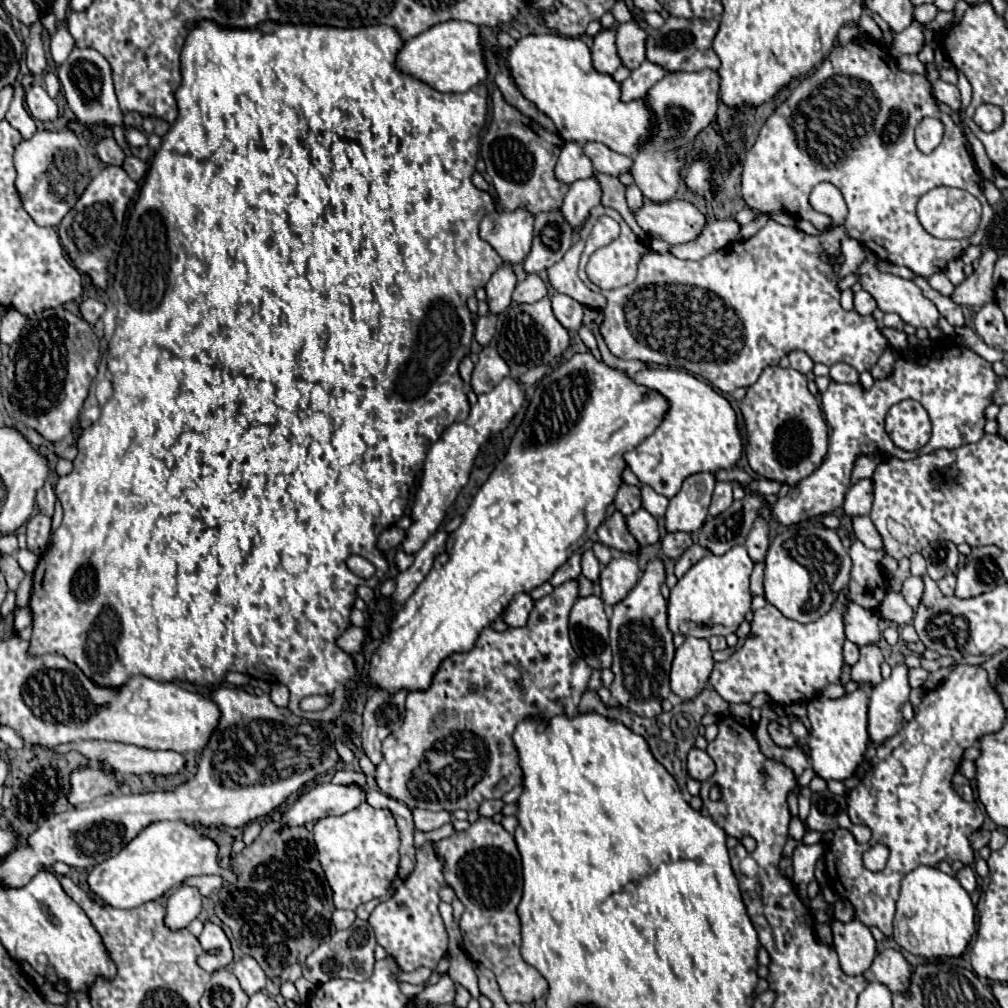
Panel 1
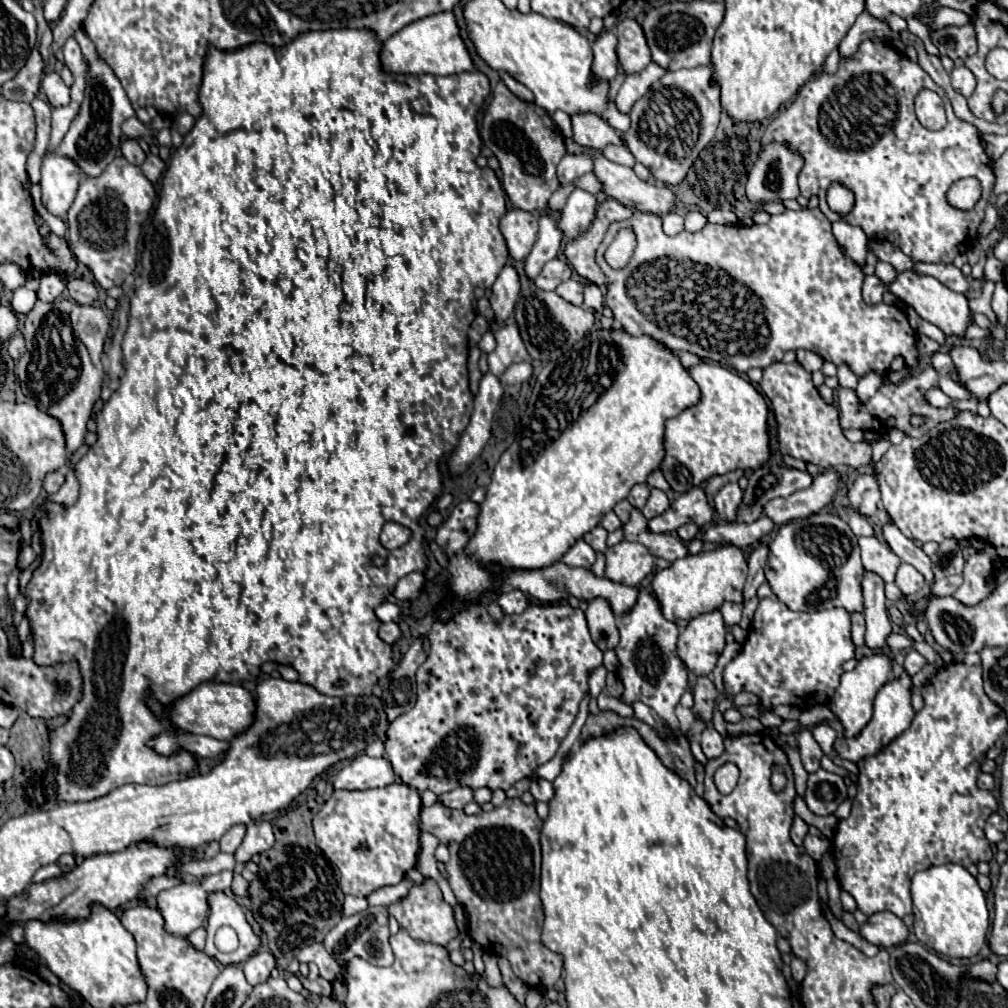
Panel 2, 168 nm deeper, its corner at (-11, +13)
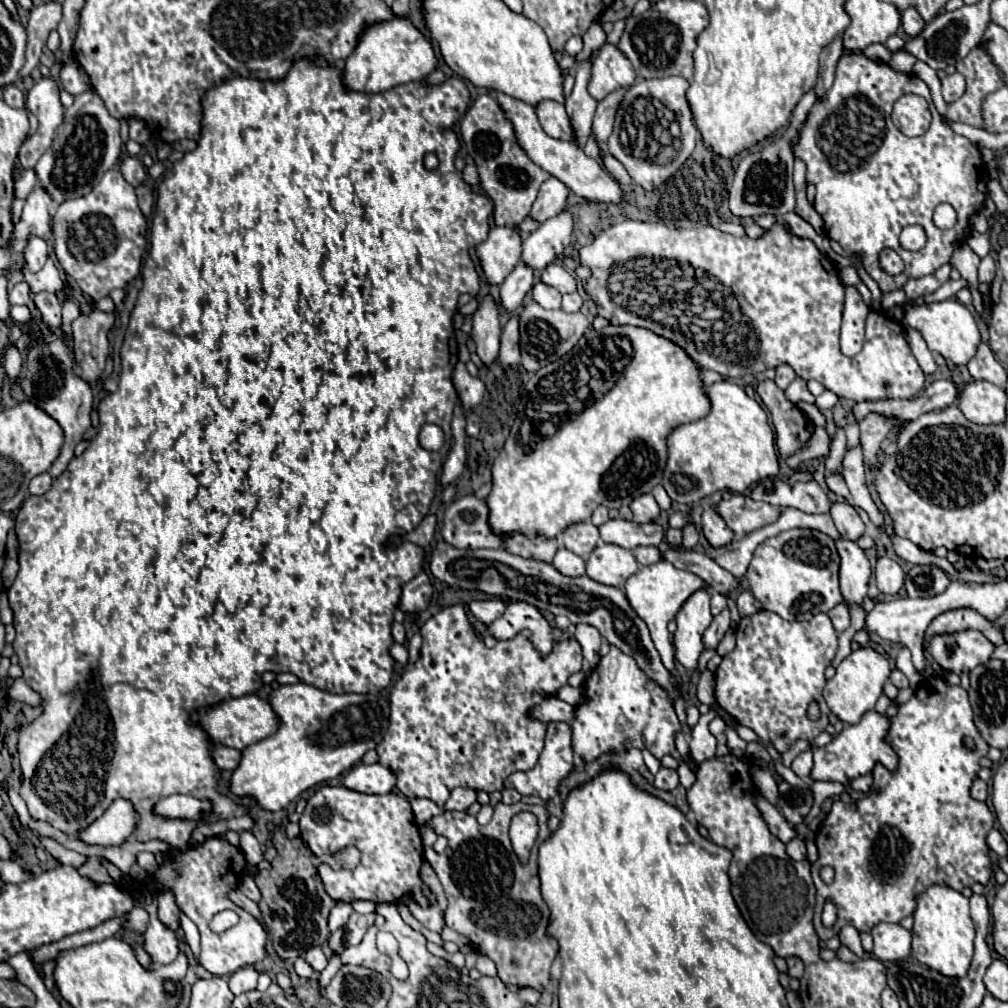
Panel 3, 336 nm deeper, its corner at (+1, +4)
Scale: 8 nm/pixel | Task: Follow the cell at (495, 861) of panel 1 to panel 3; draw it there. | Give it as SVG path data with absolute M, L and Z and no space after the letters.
M500 802L486 826L480 826L468 812L444 812L432 818L432 828L436 834L448 838L448 846L442 854L426 848L424 858L432 864L448 896L448 912L444 914L446 926L468 936L474 948L484 952L496 964L498 976L506 984L544 990L550 984L550 966L558 954L558 942L546 932L550 924L550 908L540 894L540 840L532 850L530 866L520 864L508 840L510 820L522 810L534 812L538 816L540 838L542 842L548 840L548 810L544 806L522 802L508 806Z

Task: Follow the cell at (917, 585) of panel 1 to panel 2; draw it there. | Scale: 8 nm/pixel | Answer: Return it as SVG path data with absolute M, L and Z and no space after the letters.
M902 563L898 573L896 573L896 585L900 587L900 591L904 595L914 595L918 593L926 583L924 583L924 577L912 567L912 565L906 565Z

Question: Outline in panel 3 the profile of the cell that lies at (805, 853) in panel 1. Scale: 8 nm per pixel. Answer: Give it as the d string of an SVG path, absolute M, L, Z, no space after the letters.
M792 838L788 844L786 844L786 852L792 860L804 860L806 858L806 844L804 840L800 838Z

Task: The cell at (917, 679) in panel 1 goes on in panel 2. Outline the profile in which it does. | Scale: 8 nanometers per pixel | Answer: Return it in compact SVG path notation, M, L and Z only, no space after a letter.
M910 651L910 653L906 655L904 669L908 671L908 675L910 675L910 677L912 677L912 675L916 675L924 665L926 665L926 659L924 659L918 651Z

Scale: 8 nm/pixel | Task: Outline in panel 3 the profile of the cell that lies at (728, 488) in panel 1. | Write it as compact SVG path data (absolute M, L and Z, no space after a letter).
M714 508L702 514L702 532L712 548L722 548L734 540L734 532L724 524Z

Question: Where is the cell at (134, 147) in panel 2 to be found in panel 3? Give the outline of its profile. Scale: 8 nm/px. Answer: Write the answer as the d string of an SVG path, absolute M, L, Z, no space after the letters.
M126 158L126 160L122 160L120 172L122 172L122 176L124 176L134 188L146 182L146 168L144 168L144 164L142 164L140 160L136 160L136 158Z

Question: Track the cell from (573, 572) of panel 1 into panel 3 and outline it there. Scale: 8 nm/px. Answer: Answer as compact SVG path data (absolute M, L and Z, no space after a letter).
M564 546L558 548L552 566L564 576L584 576L586 574L586 562L580 556L576 556L574 552L566 550Z

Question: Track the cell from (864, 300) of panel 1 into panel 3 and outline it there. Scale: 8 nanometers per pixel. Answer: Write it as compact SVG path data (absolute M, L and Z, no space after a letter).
M846 288L846 302L844 302L844 318L842 318L842 334L840 334L840 348L846 356L856 356L864 344L864 322L870 308L860 298L856 288Z

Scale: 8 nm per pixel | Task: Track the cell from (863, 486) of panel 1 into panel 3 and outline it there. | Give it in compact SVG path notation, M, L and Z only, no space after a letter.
M832 504L832 520L844 540L856 542L864 534L864 522L850 504Z

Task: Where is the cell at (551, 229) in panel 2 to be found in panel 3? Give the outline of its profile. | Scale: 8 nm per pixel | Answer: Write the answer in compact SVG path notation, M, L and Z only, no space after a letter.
M518 264L510 276L500 284L500 304L508 310L514 312L522 306L524 296L532 290L534 284L534 270L524 268L524 264Z

